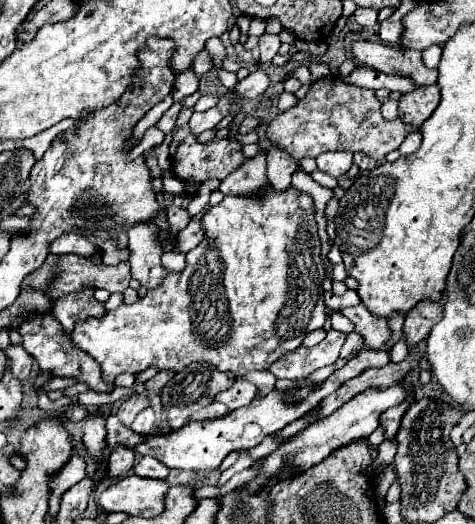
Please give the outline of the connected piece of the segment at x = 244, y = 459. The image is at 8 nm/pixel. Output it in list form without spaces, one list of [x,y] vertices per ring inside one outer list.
[[[240,450],[237,461],[226,471],[224,471],[219,478],[219,485],[224,485],[231,477],[236,473],[241,472],[244,469],[251,467],[256,464],[260,458],[251,458],[248,456],[245,450]]]

